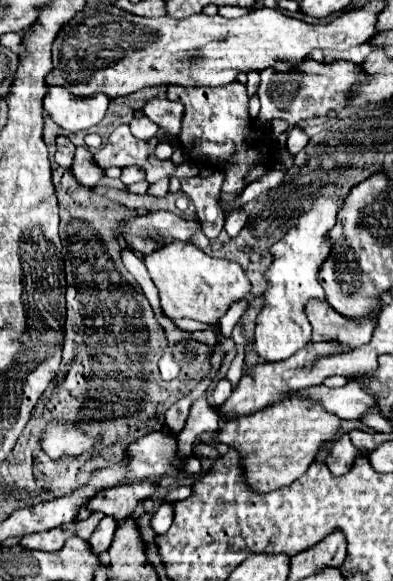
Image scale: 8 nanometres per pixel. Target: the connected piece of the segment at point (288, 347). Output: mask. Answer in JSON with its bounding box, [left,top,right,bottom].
[255,196,343,362]

